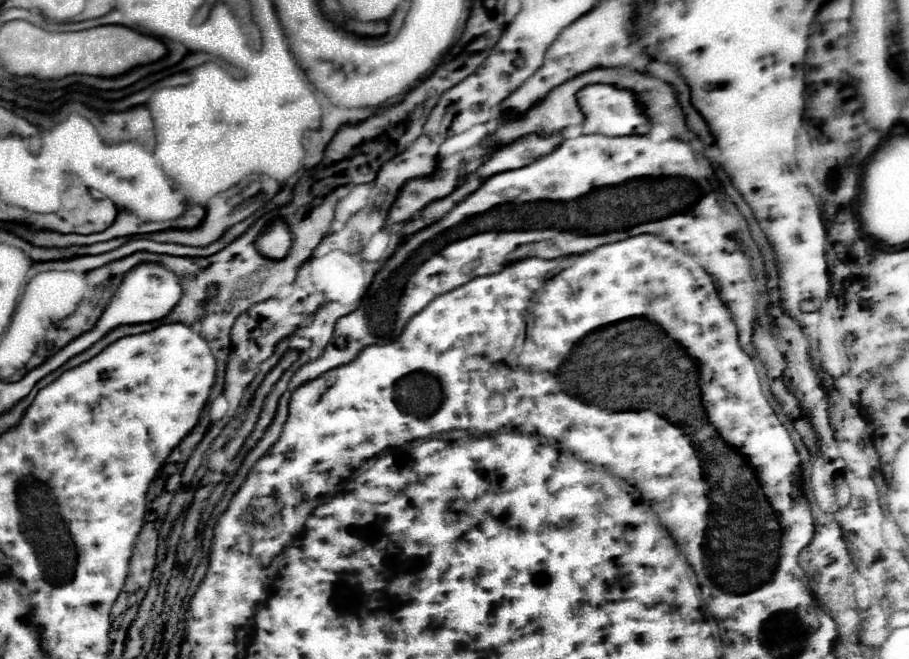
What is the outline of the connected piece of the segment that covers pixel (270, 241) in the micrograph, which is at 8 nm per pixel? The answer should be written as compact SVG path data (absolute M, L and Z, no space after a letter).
M274 219L256 239L256 247L264 257L286 257L292 243L288 223L284 219Z

